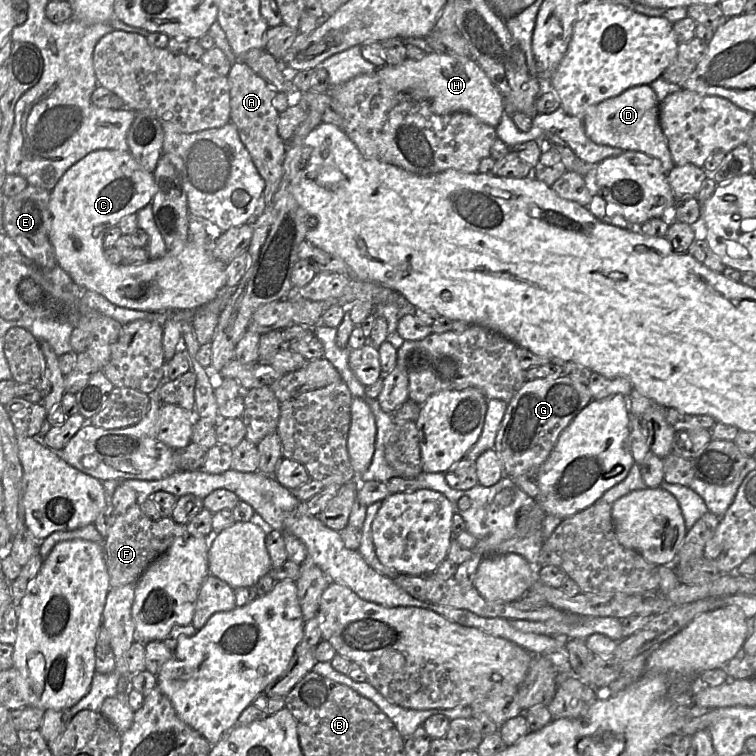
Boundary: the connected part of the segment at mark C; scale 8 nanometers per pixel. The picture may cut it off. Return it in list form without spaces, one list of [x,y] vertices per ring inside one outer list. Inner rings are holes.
[[[100,149],[85,155],[66,170],[50,191],[49,240],[54,249],[56,264],[76,285],[94,291],[120,307],[148,312],[195,310],[215,299],[226,283],[227,264],[213,257],[210,245],[187,242],[178,253],[169,250],[162,257],[149,259],[140,265],[112,264],[104,256],[103,240],[107,231],[116,226],[123,217],[134,214],[149,204],[155,192],[153,173],[144,170],[129,151]],[[75,239],[81,243],[80,249],[75,249],[73,244]]]

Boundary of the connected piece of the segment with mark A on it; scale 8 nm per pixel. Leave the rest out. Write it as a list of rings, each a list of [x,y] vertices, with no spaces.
[[[237,61],[232,65],[230,72],[228,73],[228,84],[230,90],[230,122],[236,127],[241,142],[248,150],[253,163],[265,182],[263,202],[266,207],[272,203],[278,189],[282,177],[282,161],[286,150],[286,142],[283,141],[277,133],[279,112],[272,103],[277,94],[277,90],[241,61]]]

